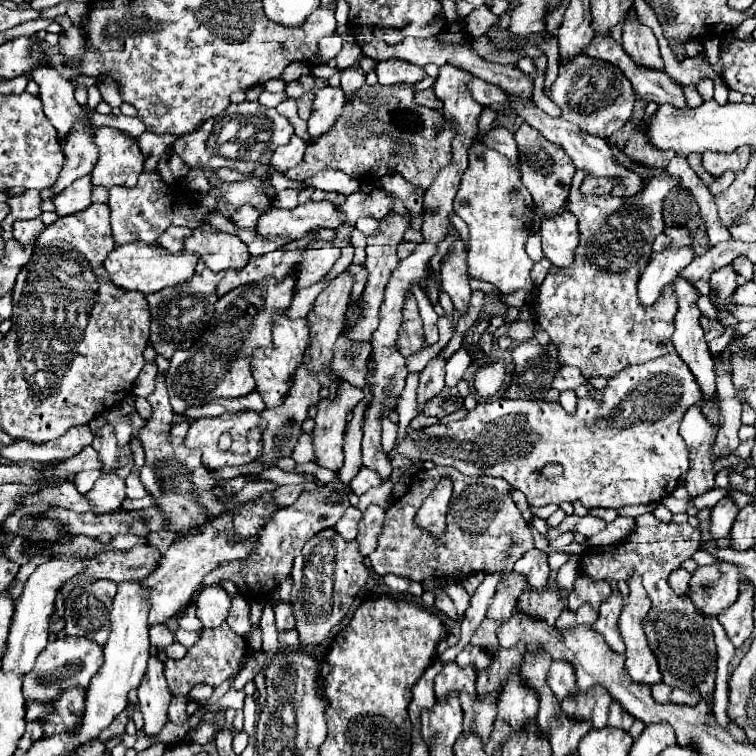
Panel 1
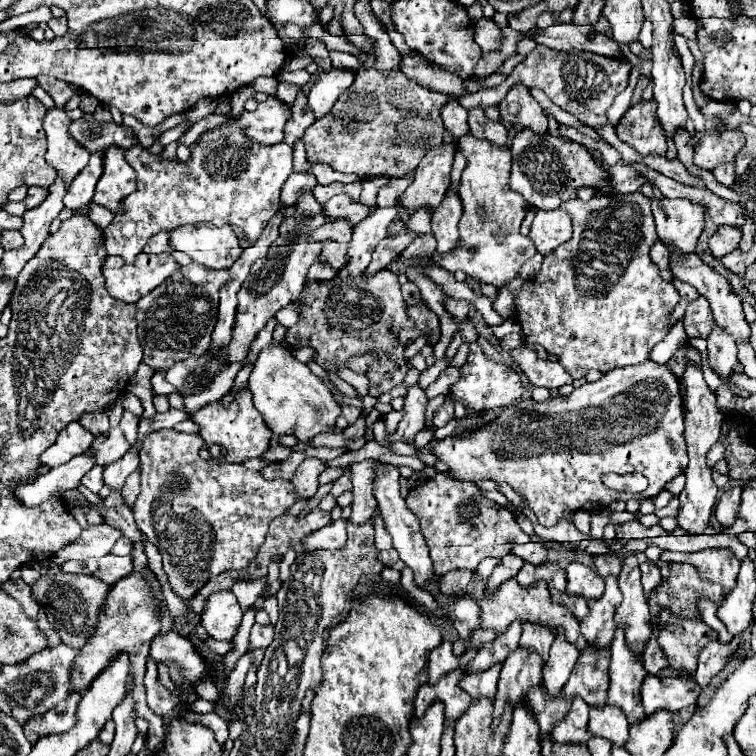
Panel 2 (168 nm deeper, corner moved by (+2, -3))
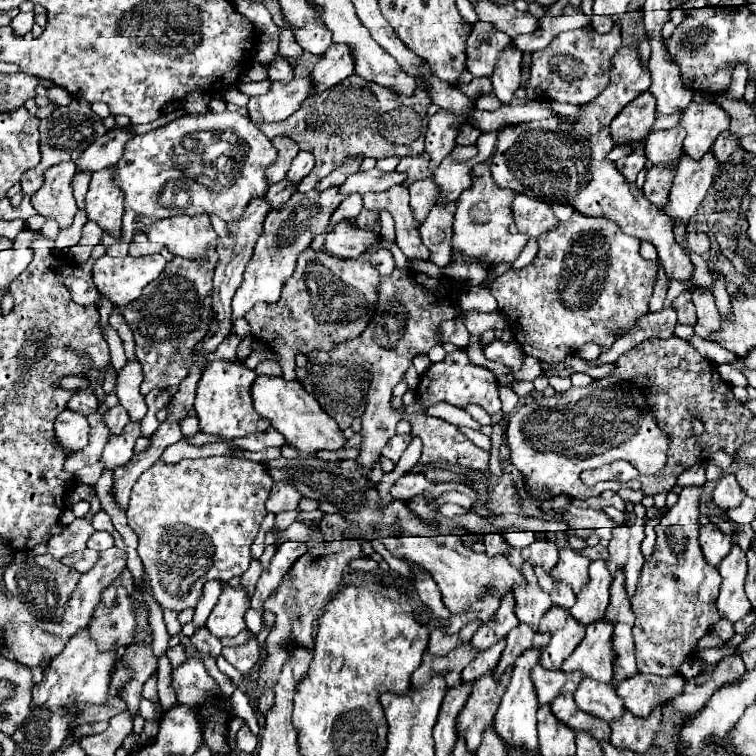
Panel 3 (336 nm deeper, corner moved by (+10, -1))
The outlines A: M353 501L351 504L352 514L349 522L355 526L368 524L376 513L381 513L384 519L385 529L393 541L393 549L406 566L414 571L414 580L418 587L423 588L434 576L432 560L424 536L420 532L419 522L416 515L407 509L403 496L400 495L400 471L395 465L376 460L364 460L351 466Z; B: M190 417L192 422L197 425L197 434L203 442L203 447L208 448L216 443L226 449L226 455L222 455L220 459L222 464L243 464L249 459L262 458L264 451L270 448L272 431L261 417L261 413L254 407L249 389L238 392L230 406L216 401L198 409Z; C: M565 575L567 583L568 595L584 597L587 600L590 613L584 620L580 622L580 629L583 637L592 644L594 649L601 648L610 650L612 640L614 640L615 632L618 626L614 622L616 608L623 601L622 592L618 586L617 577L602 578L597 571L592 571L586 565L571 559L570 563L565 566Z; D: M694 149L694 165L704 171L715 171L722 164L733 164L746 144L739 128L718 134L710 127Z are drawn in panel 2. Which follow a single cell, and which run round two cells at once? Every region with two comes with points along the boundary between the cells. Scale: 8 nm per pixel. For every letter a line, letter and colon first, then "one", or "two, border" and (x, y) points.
A: two, border (373, 460), (372, 495), (376, 501), (377, 511)
B: one
C: two, border (605, 579), (604, 590), (601, 595), (598, 598), (587, 601)
D: one

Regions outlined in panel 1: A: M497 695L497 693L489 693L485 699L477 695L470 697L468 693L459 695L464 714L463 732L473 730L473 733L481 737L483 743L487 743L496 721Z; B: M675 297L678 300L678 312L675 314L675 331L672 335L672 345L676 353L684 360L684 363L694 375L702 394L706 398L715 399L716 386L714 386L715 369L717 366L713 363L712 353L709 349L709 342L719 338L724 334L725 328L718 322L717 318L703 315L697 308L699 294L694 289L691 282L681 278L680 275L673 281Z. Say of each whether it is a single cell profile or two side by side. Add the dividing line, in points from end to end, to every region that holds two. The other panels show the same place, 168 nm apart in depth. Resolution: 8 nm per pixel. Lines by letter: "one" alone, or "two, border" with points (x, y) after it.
A: one
B: two, border (702, 314), (698, 320), (703, 330), (704, 338), (708, 343)

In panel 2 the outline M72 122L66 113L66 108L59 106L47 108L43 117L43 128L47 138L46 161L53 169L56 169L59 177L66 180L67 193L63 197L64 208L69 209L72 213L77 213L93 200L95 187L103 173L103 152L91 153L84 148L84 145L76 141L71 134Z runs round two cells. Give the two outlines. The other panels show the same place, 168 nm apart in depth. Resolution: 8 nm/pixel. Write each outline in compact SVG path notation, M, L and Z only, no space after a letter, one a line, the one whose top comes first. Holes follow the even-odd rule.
M52 106L43 117L43 128L47 138L46 161L56 169L59 177L66 180L66 188L74 177L87 165L91 151L72 137L72 119L66 108Z
M103 152L91 153L87 165L74 177L63 197L64 208L77 213L93 200L95 187L103 173Z

